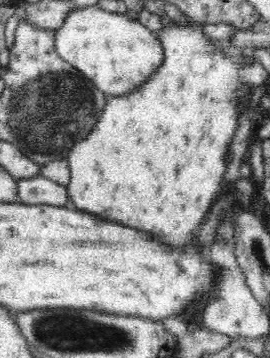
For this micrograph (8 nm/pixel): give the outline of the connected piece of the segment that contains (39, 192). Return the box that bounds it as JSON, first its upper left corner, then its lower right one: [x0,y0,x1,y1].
[17,175,69,207]

